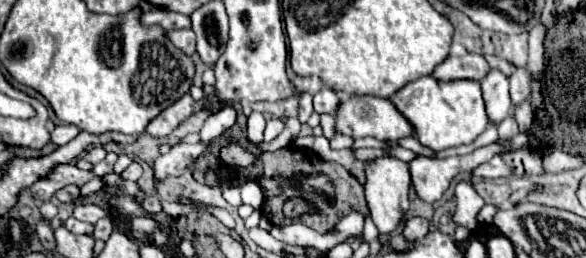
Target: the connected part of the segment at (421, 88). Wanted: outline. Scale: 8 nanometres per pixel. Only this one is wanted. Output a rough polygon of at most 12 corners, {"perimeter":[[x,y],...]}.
{"perimeter":[[424,76],[392,104],[430,150],[488,128],[480,82]]}

